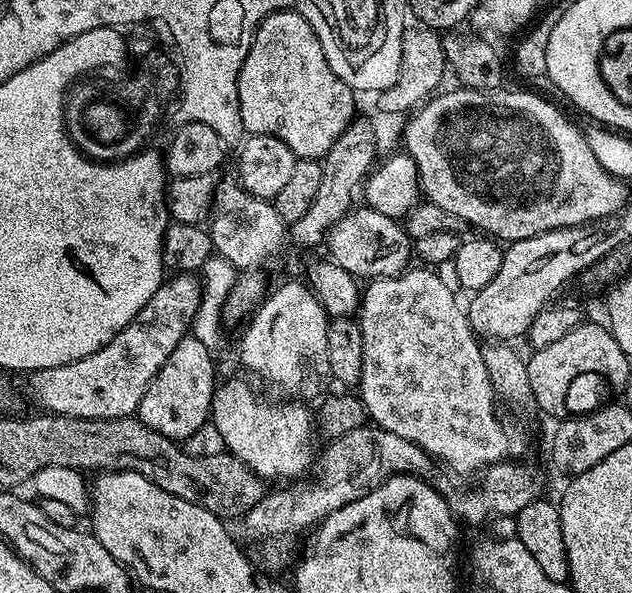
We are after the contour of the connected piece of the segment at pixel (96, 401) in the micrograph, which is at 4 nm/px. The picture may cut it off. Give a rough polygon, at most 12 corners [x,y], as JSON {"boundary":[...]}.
{"boundary":[[173,274],[107,346],[28,373],[54,416],[136,413],[190,335],[202,281]]}

